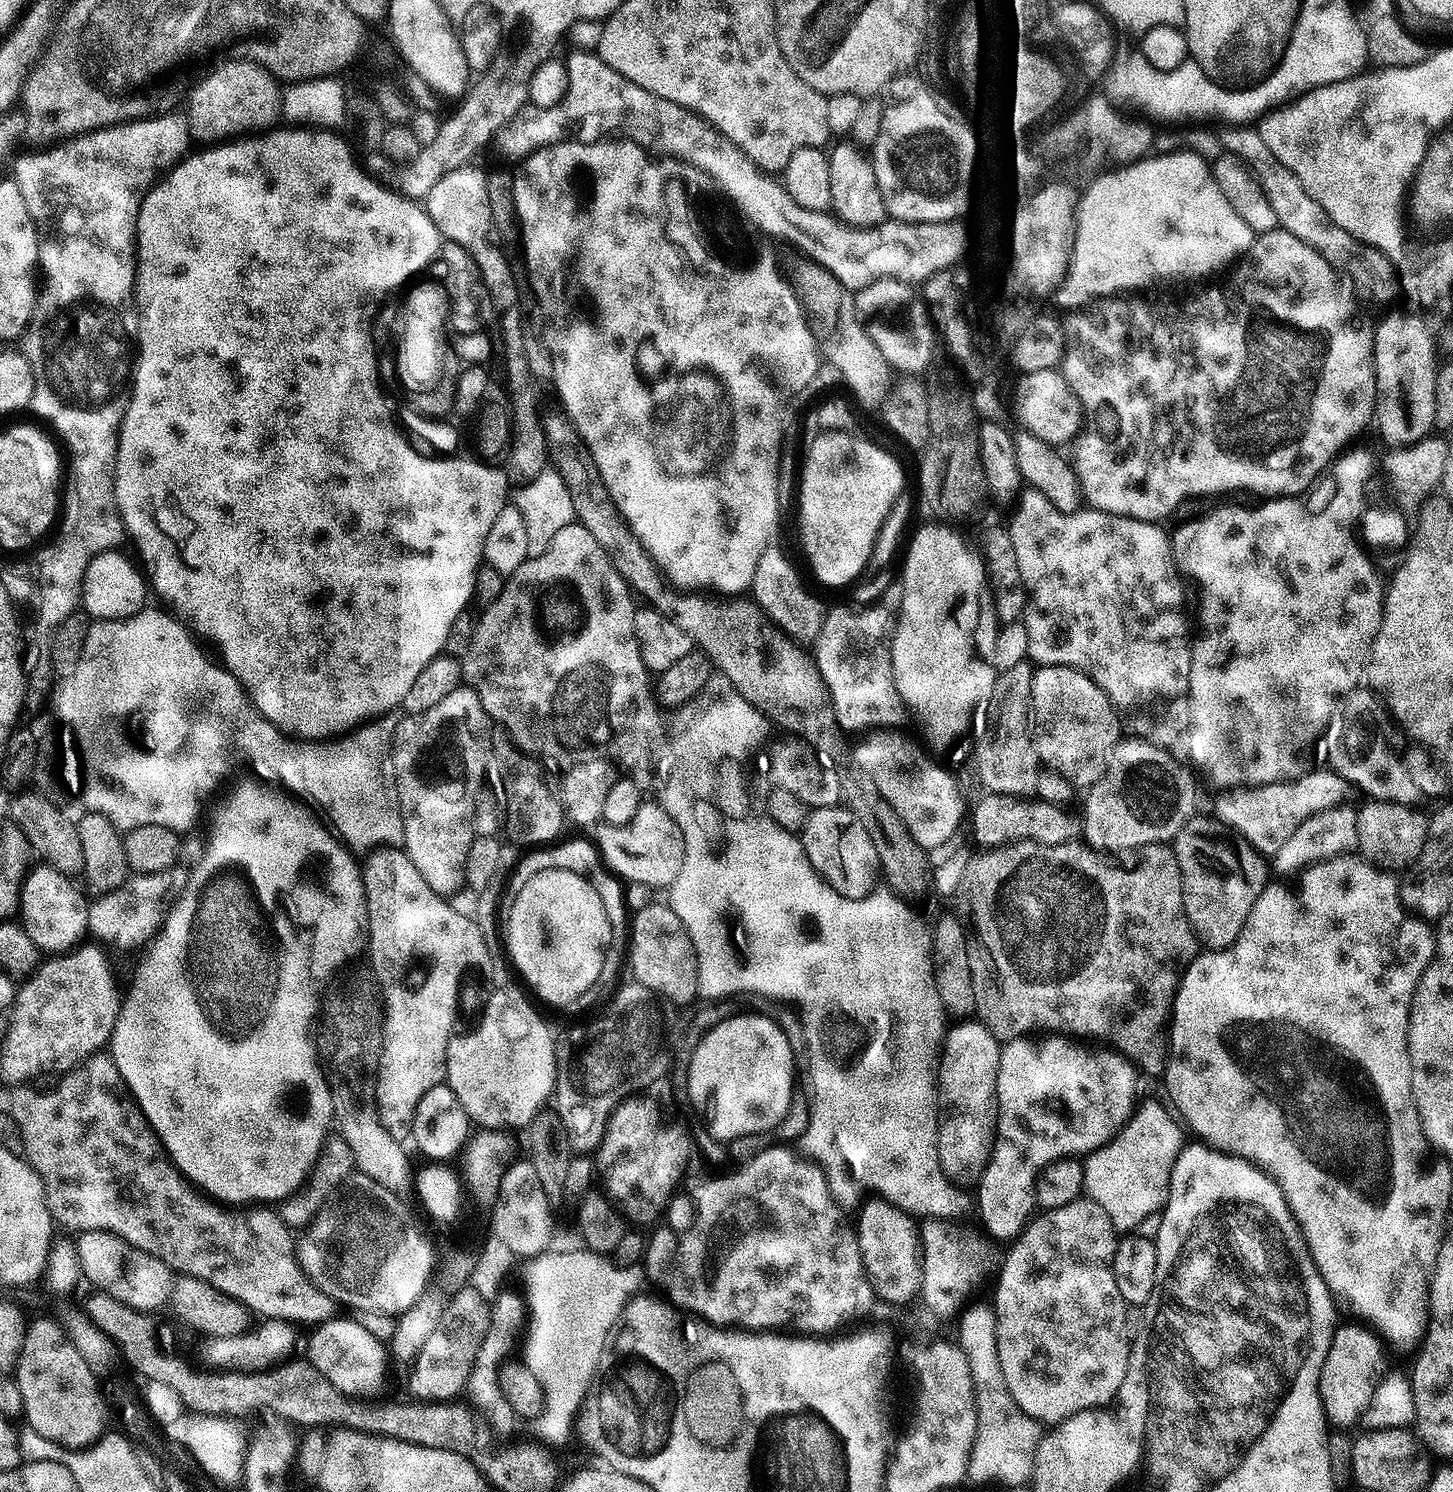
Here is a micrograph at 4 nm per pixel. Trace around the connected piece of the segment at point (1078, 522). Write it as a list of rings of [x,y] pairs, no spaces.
[[[1028,488],[1021,493],[1020,504],[1012,518],[1012,524],[1007,525],[1010,538],[1014,542],[1014,554],[1018,557],[1018,570],[1022,574],[1024,591],[1028,593],[1028,605],[1024,609],[1022,621],[1029,635],[1028,656],[1037,665],[1057,664],[1067,668],[1079,668],[1087,672],[1096,685],[1112,699],[1113,704],[1124,704],[1124,700],[1132,700],[1132,692],[1148,692],[1148,684],[1172,684],[1172,672],[1190,674],[1192,661],[1192,640],[1188,636],[1188,620],[1184,617],[1184,592],[1180,589],[1181,577],[1178,575],[1176,560],[1172,556],[1172,538],[1163,532],[1159,523],[1150,520],[1135,520],[1129,516],[1115,516],[1109,512],[1095,510],[1077,510],[1063,512],[1038,491]]]

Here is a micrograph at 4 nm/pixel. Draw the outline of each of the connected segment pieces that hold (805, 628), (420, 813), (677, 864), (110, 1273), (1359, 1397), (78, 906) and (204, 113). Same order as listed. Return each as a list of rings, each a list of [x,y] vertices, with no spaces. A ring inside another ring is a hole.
[[[772,548],[767,555],[760,560],[759,572],[754,574],[750,596],[755,603],[760,605],[763,612],[773,624],[777,624],[788,636],[797,642],[815,641],[816,635],[824,624],[826,615],[825,605],[820,605],[820,600],[813,594],[810,588],[797,583],[796,576],[792,573],[780,552]]]
[[[461,686],[450,690],[450,694],[446,694],[442,702],[430,706],[430,710],[422,710],[422,714],[401,715],[393,732],[393,777],[396,780],[401,818],[404,820],[402,847],[414,866],[418,866],[418,874],[426,878],[426,886],[445,898],[452,898],[466,884],[466,854],[470,854],[474,839],[476,805],[481,799],[480,787],[484,784],[484,775],[488,768],[490,772],[490,761],[494,756],[493,727],[494,721],[486,714],[478,694],[470,687]]]
[[[659,802],[641,803],[638,814],[625,824],[595,825],[594,843],[609,869],[621,881],[642,882],[653,890],[667,889],[678,878],[684,861],[684,835],[678,822]]]
[[[102,1230],[79,1233],[75,1242],[81,1277],[85,1281],[89,1280],[93,1289],[110,1294],[110,1298],[117,1299],[135,1312],[156,1314],[160,1307],[163,1309],[167,1305],[172,1293],[174,1273],[166,1266],[166,1262]]]
[[[1341,1323],[1337,1327],[1326,1354],[1326,1362],[1322,1362],[1320,1375],[1320,1401],[1324,1407],[1324,1416],[1329,1425],[1336,1427],[1337,1424],[1340,1430],[1348,1430],[1344,1428],[1361,1423],[1366,1406],[1370,1406],[1370,1398],[1374,1398],[1376,1384],[1386,1371],[1386,1348],[1380,1337],[1367,1326],[1351,1323]]]
[[[41,863],[40,868],[33,867],[24,878],[24,885],[20,887],[20,907],[18,909],[19,923],[23,924],[26,934],[34,938],[34,942],[44,954],[63,954],[79,945],[88,932],[89,897],[83,891],[75,888],[73,877],[64,876],[54,870],[49,864]]]
[[[230,60],[213,67],[188,93],[188,134],[200,146],[216,146],[245,134],[268,130],[282,116],[282,88],[275,76],[249,60]]]

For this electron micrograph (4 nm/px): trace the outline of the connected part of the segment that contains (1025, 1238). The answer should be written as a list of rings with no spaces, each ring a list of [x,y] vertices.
[[[1081,1198],[1061,1208],[1050,1208],[1033,1215],[1018,1236],[1011,1241],[1012,1249],[1004,1256],[1004,1265],[1000,1268],[1000,1277],[996,1280],[996,1302],[994,1309],[997,1322],[997,1356],[1006,1378],[1010,1394],[1023,1412],[1030,1414],[1044,1426],[1061,1424],[1079,1412],[1091,1408],[1102,1408],[1111,1405],[1122,1386],[1122,1378],[1126,1378],[1128,1354],[1130,1351],[1130,1335],[1128,1336],[1129,1305],[1125,1304],[1122,1294],[1118,1294],[1118,1282],[1114,1282],[1114,1254],[1118,1233],[1106,1210],[1098,1206],[1098,1202]]]

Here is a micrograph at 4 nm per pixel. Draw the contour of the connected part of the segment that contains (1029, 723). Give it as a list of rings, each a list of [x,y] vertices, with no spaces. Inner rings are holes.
[[[1027,659],[1001,671],[995,680],[995,688],[988,699],[988,707],[994,716],[990,746],[978,746],[964,764],[965,774],[978,782],[984,790],[1006,793],[1017,798],[1033,795],[1040,777],[1040,746],[1036,742],[1036,718],[1033,713],[1033,676],[1035,667]]]

